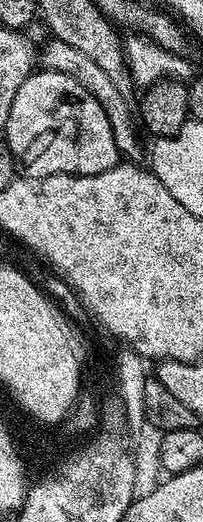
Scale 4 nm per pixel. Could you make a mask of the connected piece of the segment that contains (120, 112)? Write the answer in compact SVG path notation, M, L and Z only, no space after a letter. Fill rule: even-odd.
M52 37L44 46L39 46L38 61L44 69L53 69L55 73L70 75L70 79L74 79L77 85L83 87L87 96L98 99L104 117L114 131L114 143L118 143L121 158L136 163L141 160L140 156L142 158L145 156L146 145L144 147L143 143L140 142L141 130L134 120L133 106L132 109L128 106L129 98L122 91L118 91L118 87L114 87L114 79L110 79L110 75L106 75L106 71L102 71L102 67L98 67L98 63L94 63L94 59L90 59L84 52L78 51L78 47L70 47L70 43L62 43L62 39ZM132 117L134 122L132 122ZM135 124L138 130L136 130Z

